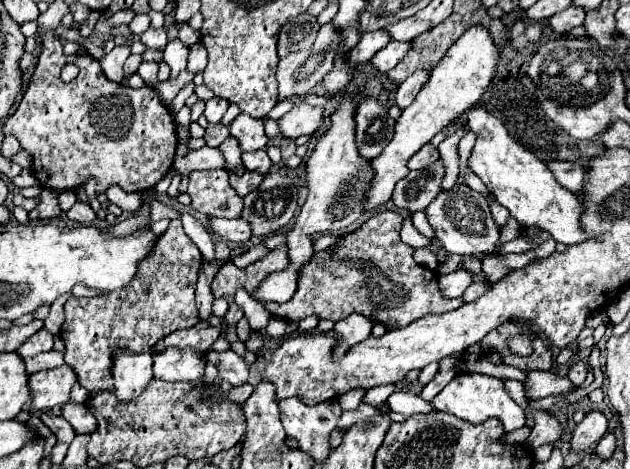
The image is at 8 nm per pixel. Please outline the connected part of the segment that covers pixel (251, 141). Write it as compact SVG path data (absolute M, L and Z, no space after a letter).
M239 114L231 124L229 124L231 136L235 136L245 152L259 150L267 146L267 136L263 132L263 120L255 120L251 116Z

